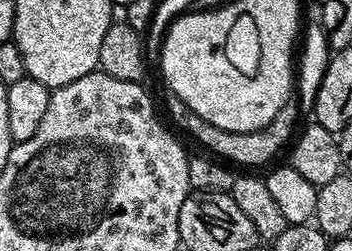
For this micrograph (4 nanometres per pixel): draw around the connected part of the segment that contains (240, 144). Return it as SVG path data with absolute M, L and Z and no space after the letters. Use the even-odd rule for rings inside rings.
M167 94L165 98L166 111L170 114L171 119L169 119L169 122L179 132L187 131L200 146L207 147L207 149L202 149L209 152L211 156L217 157L219 160L225 161L235 168L242 167L238 169L258 169L254 167L263 166L262 168L265 168L267 165L273 164L275 162L273 159L282 150L282 154L287 150L288 144L295 138L296 128L299 126L298 113L300 114L300 107L294 101L286 103L284 109L280 109L280 113L276 113L276 117L272 117L272 121L268 121L268 125L264 125L260 129L256 129L255 131L229 131L228 129L220 129L216 125L204 121L204 117L192 113L188 109L188 105L184 105L184 101L180 101L175 95Z

